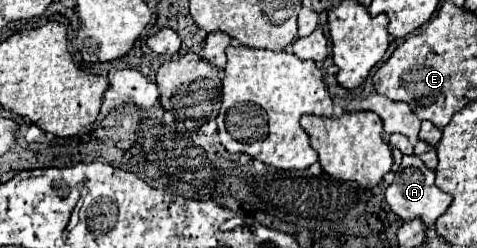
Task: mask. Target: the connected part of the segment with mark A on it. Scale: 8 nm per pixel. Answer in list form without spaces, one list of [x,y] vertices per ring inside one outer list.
[[[403,156],[403,162],[401,162],[399,170],[395,172],[395,182],[385,190],[385,200],[387,200],[389,208],[393,210],[393,214],[397,214],[401,220],[419,218],[419,220],[423,220],[425,226],[433,226],[435,220],[451,204],[449,194],[441,192],[435,186],[435,172],[431,172],[421,162],[421,158],[417,158],[417,156]]]

